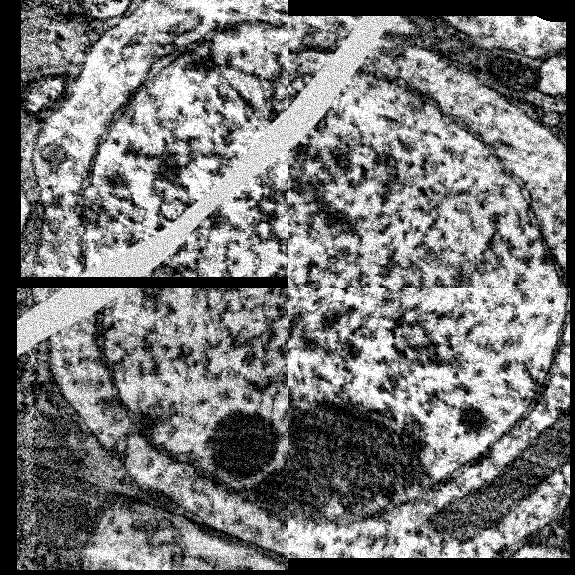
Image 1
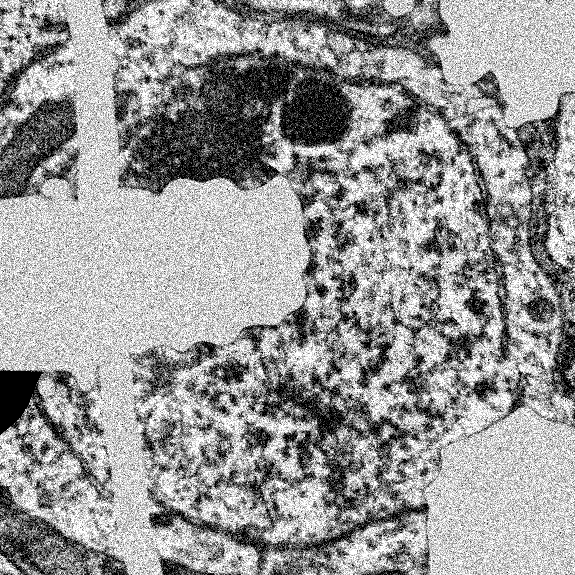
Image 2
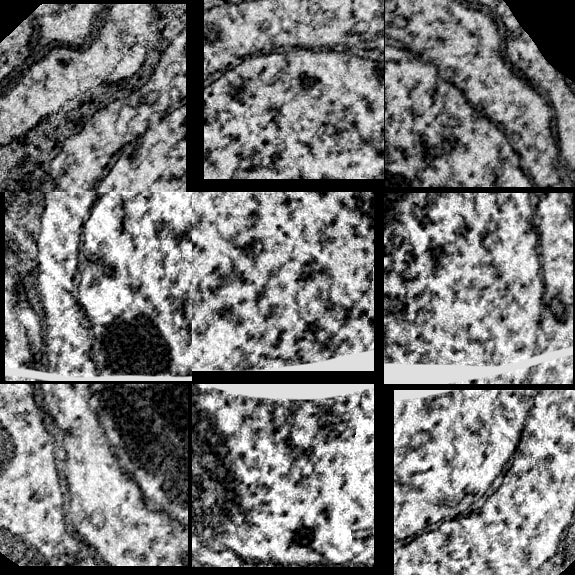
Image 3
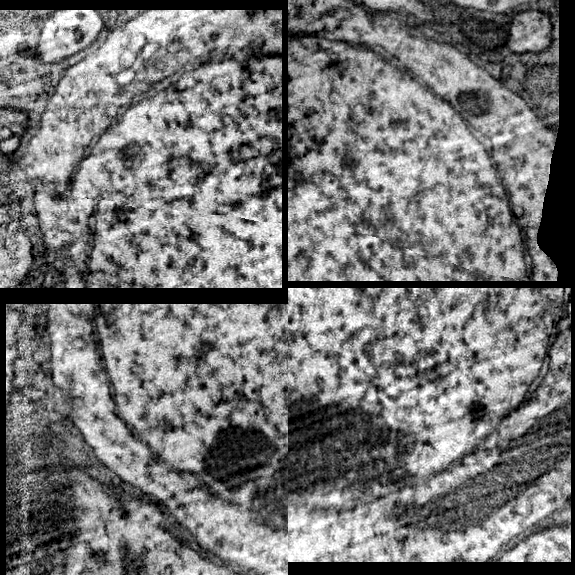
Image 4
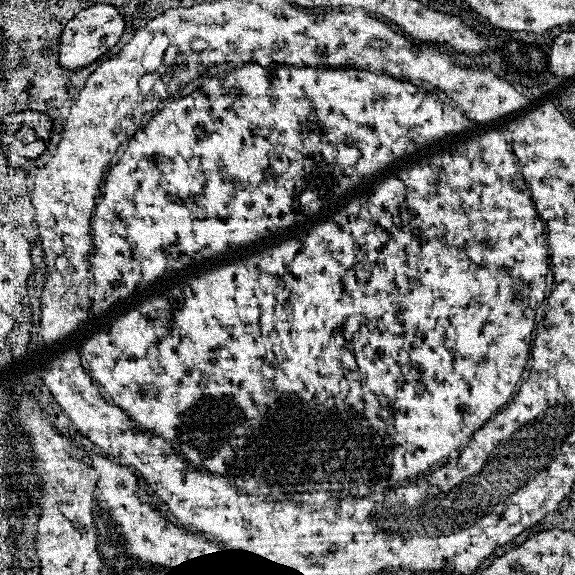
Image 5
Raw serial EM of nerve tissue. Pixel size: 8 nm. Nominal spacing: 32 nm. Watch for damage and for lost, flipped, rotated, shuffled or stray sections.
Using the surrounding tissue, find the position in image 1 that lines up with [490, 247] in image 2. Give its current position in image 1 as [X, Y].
[87, 231]

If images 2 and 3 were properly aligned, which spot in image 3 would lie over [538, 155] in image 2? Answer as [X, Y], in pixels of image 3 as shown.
[61, 127]

